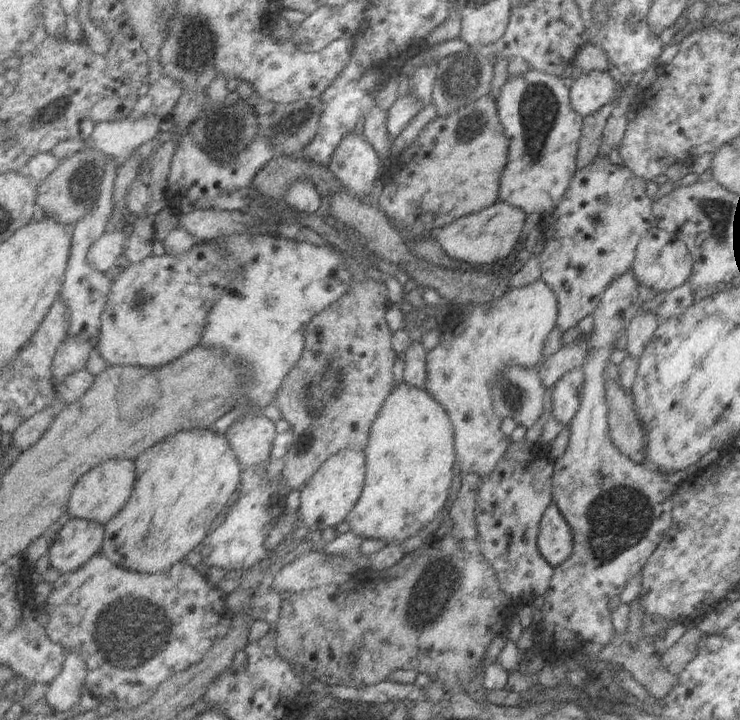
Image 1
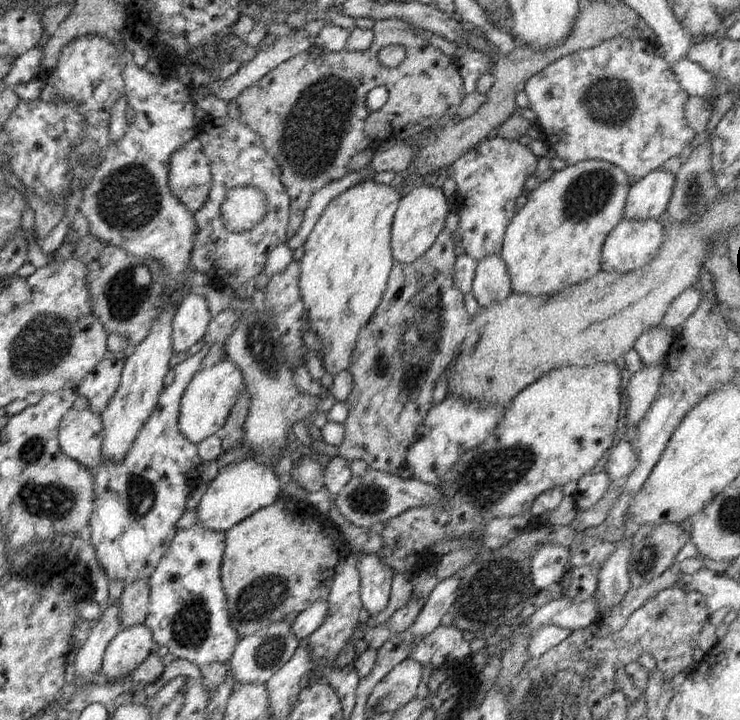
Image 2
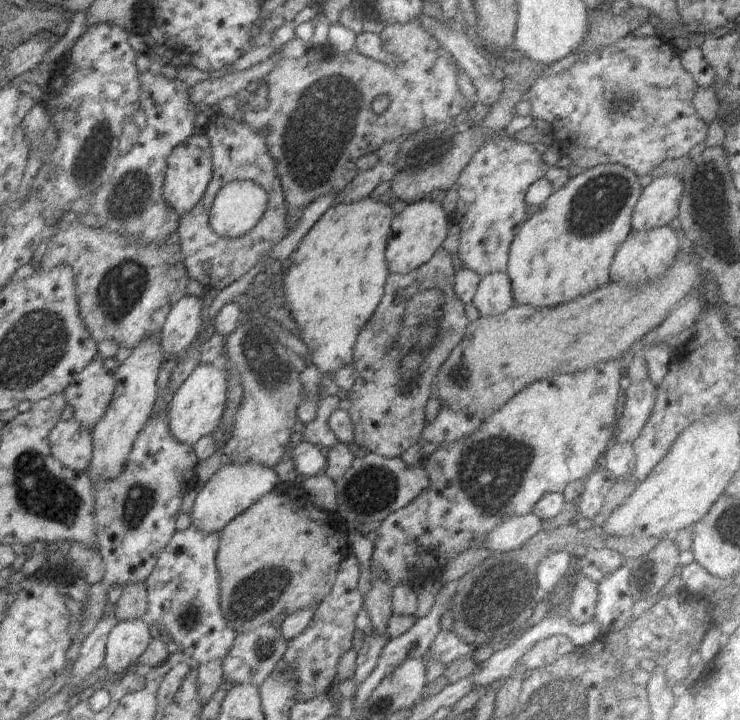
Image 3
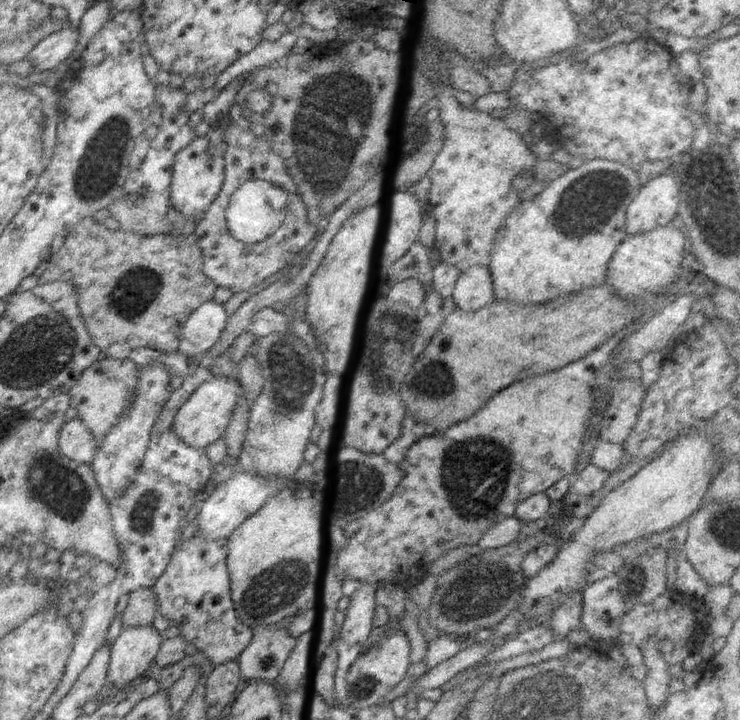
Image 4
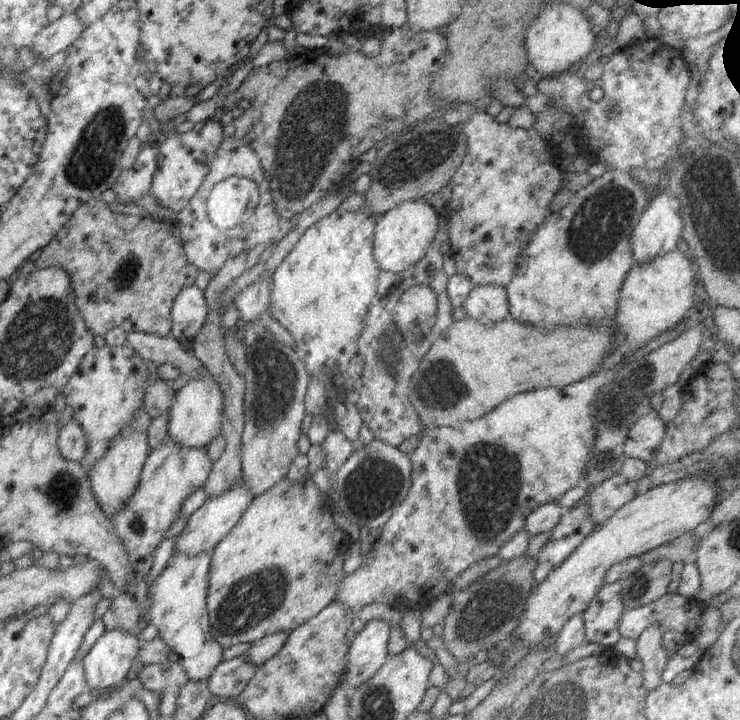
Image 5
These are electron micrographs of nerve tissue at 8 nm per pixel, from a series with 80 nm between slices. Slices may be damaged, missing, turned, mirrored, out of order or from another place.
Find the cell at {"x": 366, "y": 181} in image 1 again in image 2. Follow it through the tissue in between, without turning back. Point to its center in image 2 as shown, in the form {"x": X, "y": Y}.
{"x": 377, "y": 578}

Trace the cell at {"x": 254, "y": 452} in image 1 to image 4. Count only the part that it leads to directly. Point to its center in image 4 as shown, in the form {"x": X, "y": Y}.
{"x": 475, "y": 290}

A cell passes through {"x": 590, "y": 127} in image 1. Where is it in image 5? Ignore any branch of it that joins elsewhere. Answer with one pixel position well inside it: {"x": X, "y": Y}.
{"x": 123, "y": 616}

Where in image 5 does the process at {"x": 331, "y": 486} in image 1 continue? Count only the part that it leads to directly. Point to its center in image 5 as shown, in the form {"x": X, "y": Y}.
{"x": 403, "y": 237}

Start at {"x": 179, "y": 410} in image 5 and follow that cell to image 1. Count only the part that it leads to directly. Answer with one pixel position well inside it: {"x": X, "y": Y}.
{"x": 458, "y": 373}

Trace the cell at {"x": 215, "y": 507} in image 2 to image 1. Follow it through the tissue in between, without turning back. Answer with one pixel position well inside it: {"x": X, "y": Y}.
{"x": 484, "y": 236}

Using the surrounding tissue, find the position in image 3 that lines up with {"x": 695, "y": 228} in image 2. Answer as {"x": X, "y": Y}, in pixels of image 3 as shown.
{"x": 708, "y": 228}

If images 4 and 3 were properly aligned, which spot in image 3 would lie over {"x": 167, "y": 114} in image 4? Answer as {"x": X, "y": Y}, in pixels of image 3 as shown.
{"x": 159, "y": 112}

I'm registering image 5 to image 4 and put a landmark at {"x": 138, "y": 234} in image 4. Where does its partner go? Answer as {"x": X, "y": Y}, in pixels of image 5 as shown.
{"x": 129, "y": 217}

